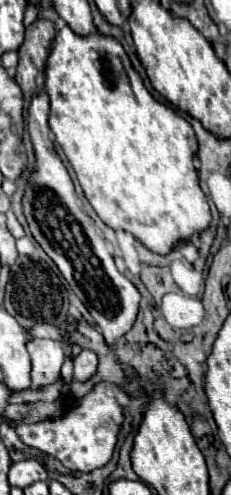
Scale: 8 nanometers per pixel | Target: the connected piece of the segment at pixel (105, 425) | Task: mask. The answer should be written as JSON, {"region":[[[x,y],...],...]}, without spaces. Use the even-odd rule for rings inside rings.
{"region":[[[100,381],[62,417],[48,419],[42,423],[20,423],[16,427],[16,433],[24,445],[54,455],[70,471],[92,471],[104,467],[112,459],[122,423],[124,423],[122,405],[116,401],[114,395],[108,393],[108,383]]]}

